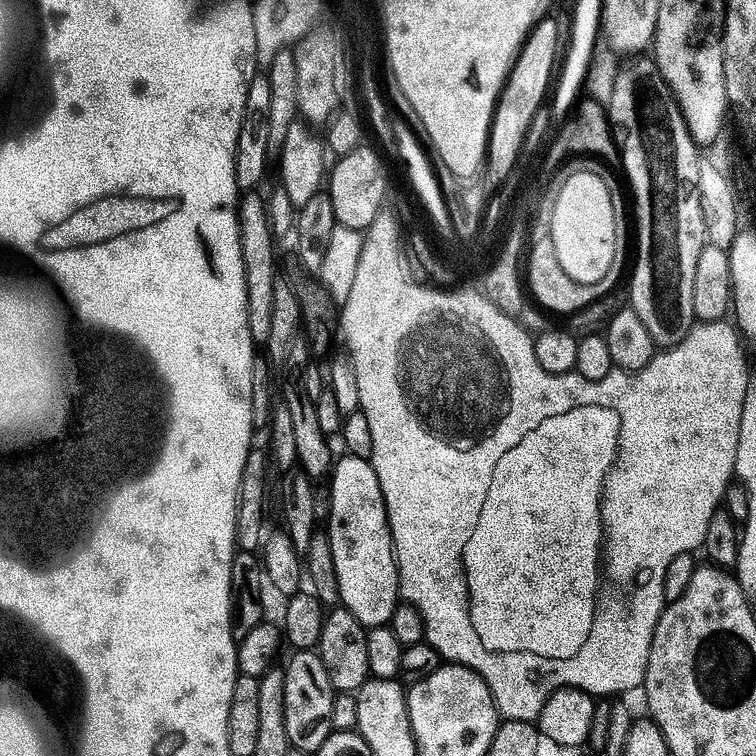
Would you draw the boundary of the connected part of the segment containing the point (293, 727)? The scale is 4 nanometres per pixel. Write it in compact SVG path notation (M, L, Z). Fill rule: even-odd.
M297 651L296 657L284 668L286 678L286 734L293 749L305 754L314 754L332 735L333 725L324 724L336 708L338 693L326 674L319 651Z

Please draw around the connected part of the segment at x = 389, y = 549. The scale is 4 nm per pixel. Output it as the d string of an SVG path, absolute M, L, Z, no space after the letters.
M344 456L335 461L330 485L336 495L336 512L328 516L326 540L336 544L336 553L331 553L330 564L336 567L336 584L340 587L339 603L358 618L358 622L369 630L391 625L397 608L402 604L400 597L400 568L396 565L396 551L386 510L386 498L382 494L382 482L374 470L371 459L360 456Z

